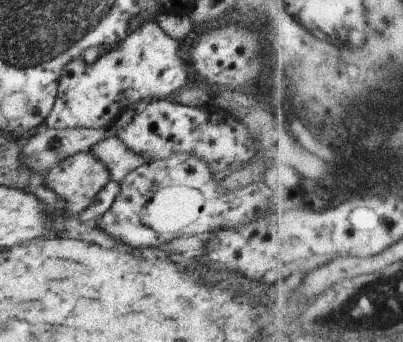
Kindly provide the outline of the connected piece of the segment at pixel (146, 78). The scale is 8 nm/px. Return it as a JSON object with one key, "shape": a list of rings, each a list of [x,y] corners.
{"shape":[[[148,20],[112,48],[100,52],[91,65],[85,64],[82,57],[67,61],[57,77],[54,105],[43,119],[43,124],[47,128],[94,128],[95,130],[110,128],[117,121],[120,113],[128,109],[135,101],[146,102],[153,98],[165,98],[170,93],[179,90],[189,79],[188,70],[188,62],[178,57],[176,40],[164,34],[155,20]]]}

